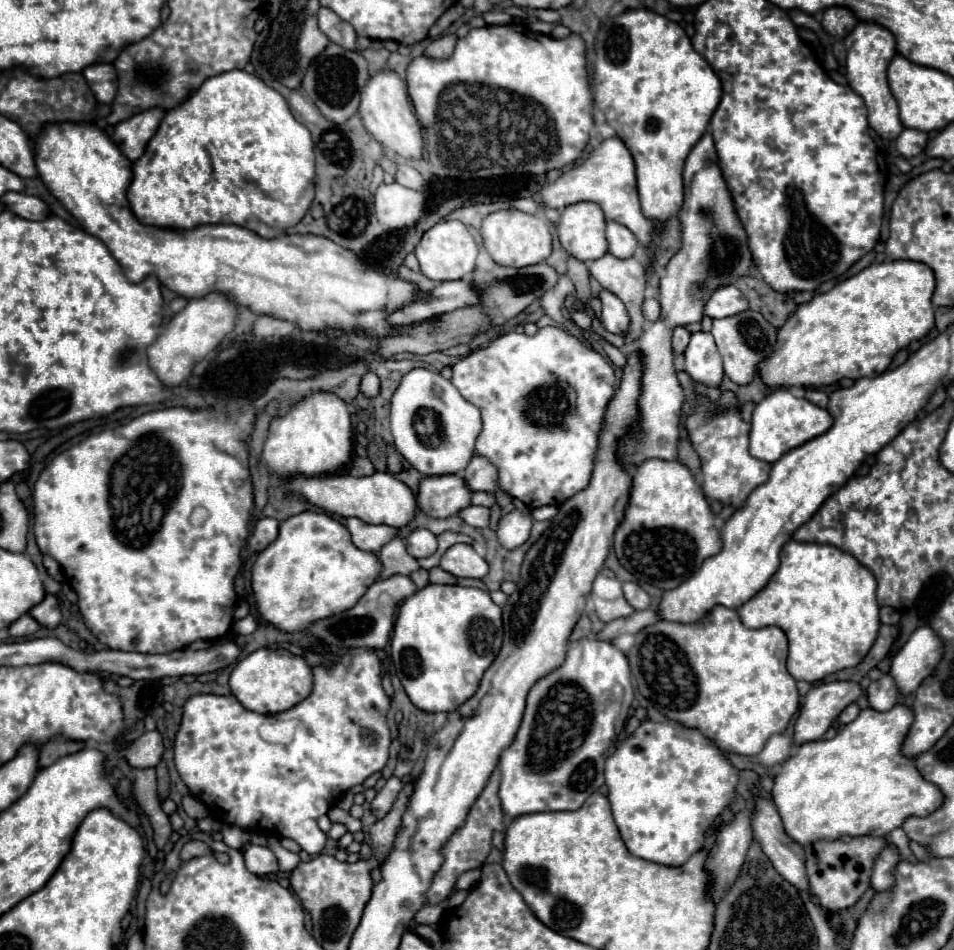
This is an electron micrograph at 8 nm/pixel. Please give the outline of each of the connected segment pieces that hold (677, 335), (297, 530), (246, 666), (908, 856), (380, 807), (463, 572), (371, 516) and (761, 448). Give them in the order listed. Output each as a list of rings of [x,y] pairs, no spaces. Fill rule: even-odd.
[[[675,326],[673,328],[673,350],[683,352],[687,348],[687,344],[689,344],[689,338],[691,338],[691,334],[689,334],[689,330],[685,326]]]
[[[301,512],[281,522],[277,540],[257,554],[251,586],[263,620],[283,632],[299,632],[315,620],[353,608],[381,570],[375,552],[353,546],[345,524],[327,514]]]
[[[259,648],[237,662],[229,678],[229,686],[247,710],[259,714],[277,714],[293,708],[311,694],[313,672],[303,656],[295,656],[283,648]]]
[[[899,827],[898,829],[894,829],[889,834],[889,840],[892,844],[895,844],[896,847],[898,847],[898,850],[900,852],[900,855],[902,853],[902,858],[905,860],[909,860],[911,862],[916,862],[917,859],[912,853],[912,851],[909,848],[909,839],[906,837],[905,832]]]
[[[391,776],[391,778],[387,780],[387,784],[377,792],[375,800],[371,802],[371,812],[373,812],[377,818],[383,818],[383,816],[391,810],[391,806],[393,806],[393,802],[397,800],[397,794],[399,794],[401,788],[403,788],[403,782],[401,782],[399,778]]]
[[[455,544],[451,546],[439,564],[443,570],[451,572],[459,578],[485,578],[489,572],[489,564],[483,556],[479,556],[471,544]]]
[[[375,472],[371,476],[349,476],[349,474],[333,474],[333,476],[293,476],[289,480],[289,488],[303,498],[307,498],[311,504],[325,508],[327,512],[339,514],[343,518],[361,518],[367,524],[387,524],[395,528],[407,526],[417,512],[415,494],[407,484],[397,480],[389,472]]]
[[[777,388],[769,396],[765,396],[757,404],[757,408],[753,410],[749,452],[751,452],[751,456],[773,464],[785,452],[789,452],[789,450],[797,448],[797,446],[805,444],[807,440],[827,432],[831,424],[833,424],[833,418],[825,408],[819,408],[819,406],[811,404],[807,398],[793,396],[787,388]]]

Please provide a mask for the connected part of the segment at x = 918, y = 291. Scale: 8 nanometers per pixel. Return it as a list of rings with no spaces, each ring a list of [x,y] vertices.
[[[893,260],[871,264],[859,274],[835,284],[829,292],[817,294],[809,302],[801,304],[789,322],[777,332],[777,344],[773,354],[761,362],[759,374],[767,386],[831,386],[841,378],[877,376],[887,370],[891,360],[901,348],[907,348],[913,340],[921,340],[931,328],[935,328],[935,314],[931,296],[935,290],[933,270],[923,262]]]

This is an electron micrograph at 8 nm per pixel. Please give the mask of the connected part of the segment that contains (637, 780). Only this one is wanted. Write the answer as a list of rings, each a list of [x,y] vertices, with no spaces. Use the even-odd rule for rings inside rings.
[[[649,718],[625,738],[605,766],[605,784],[609,788],[609,802],[613,808],[615,824],[631,854],[667,866],[681,866],[691,854],[703,848],[705,830],[713,820],[733,802],[737,786],[737,770],[731,766],[723,752],[703,738],[699,730],[689,730],[675,722],[655,724]]]

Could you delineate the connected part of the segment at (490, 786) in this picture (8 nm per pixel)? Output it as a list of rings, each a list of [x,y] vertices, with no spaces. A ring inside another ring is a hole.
[[[495,768],[495,772],[491,774],[487,786],[483,788],[483,792],[481,792],[479,798],[475,800],[475,804],[469,808],[465,824],[463,824],[461,828],[457,828],[457,830],[451,834],[451,838],[441,846],[443,864],[441,864],[441,868],[435,872],[435,876],[433,876],[433,880],[431,880],[431,886],[429,886],[427,894],[425,894],[425,902],[427,902],[427,904],[439,904],[439,902],[443,902],[445,898],[449,898],[449,894],[455,890],[457,878],[459,878],[463,872],[483,866],[485,858],[487,858],[489,852],[491,852],[493,832],[495,832],[495,830],[505,832],[503,810],[501,810],[501,802],[499,802],[499,796],[497,796],[499,782],[501,782],[501,772],[499,772],[499,768]]]

